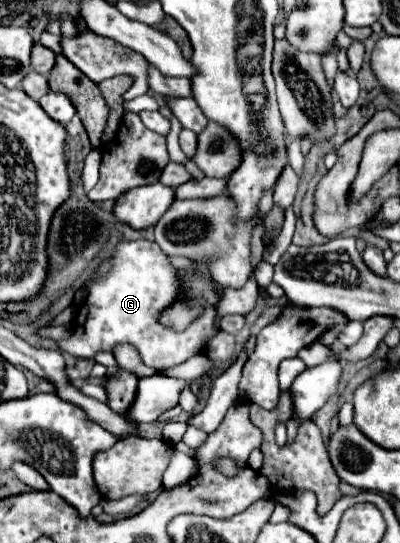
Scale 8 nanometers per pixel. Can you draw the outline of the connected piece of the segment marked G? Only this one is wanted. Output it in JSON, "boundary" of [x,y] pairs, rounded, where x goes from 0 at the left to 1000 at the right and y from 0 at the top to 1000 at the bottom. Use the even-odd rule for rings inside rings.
{"boundary":[[[335,442],[295,449],[285,475],[270,486],[260,479],[225,519],[225,541],[195,567],[185,589],[185,615],[170,626],[145,630],[145,641],[180,656],[235,663],[255,645],[280,648],[295,634],[330,634],[365,674],[405,685],[495,652],[545,611],[535,600],[540,567],[530,564],[510,567],[510,575],[455,611],[425,608],[400,593],[400,578],[455,552],[460,519],[390,446]]]}

